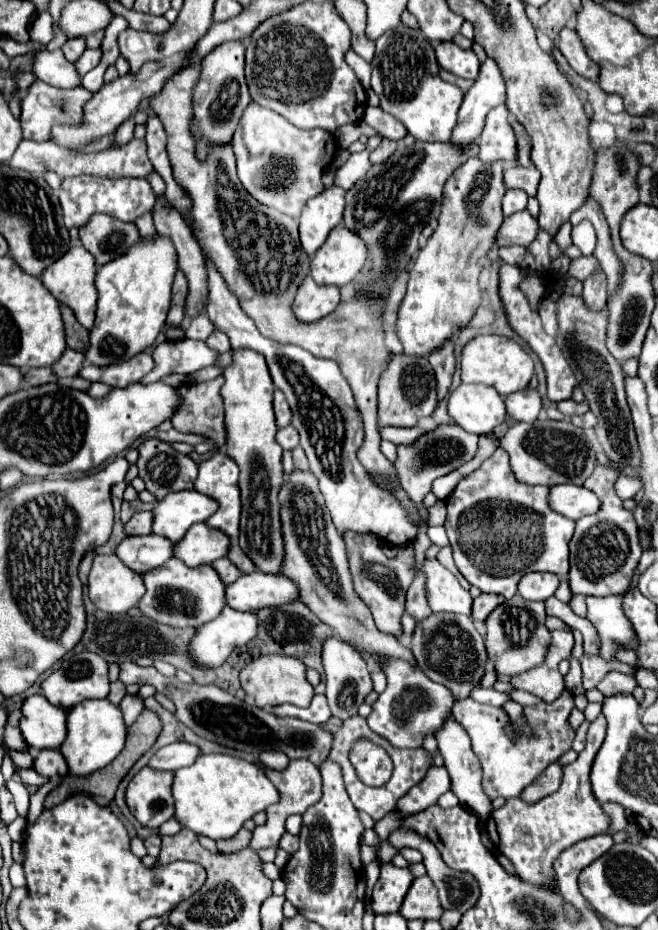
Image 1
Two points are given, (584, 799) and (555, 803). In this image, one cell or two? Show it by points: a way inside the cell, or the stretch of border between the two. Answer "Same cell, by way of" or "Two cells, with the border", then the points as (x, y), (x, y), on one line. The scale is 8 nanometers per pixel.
Same cell, by way of (573, 808)

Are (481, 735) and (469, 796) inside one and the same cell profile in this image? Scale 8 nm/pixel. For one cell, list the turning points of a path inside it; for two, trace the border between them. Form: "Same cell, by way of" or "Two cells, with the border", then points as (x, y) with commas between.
Two cells, with the border (451, 713), (454, 715), (457, 723), (464, 727), (469, 739), (471, 739), (472, 750), (480, 759), (483, 770), (482, 786), (486, 796), (491, 801)

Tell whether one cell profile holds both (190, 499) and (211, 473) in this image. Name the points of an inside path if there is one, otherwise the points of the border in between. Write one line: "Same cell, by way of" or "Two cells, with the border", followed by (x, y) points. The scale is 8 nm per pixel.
Two cells, with the border (194, 489), (213, 498), (219, 504), (216, 513), (210, 516), (206, 523)

